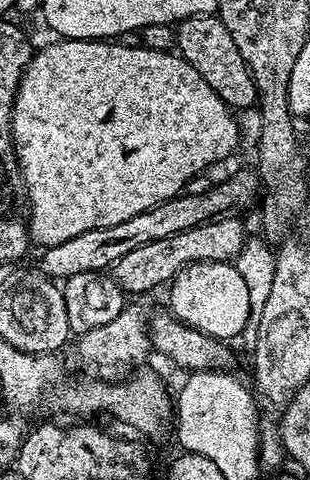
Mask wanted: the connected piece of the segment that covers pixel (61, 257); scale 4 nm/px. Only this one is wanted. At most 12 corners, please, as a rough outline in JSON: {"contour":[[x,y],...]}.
{"contour":[[255,171],[43,249],[45,277],[111,269],[258,196]]}

